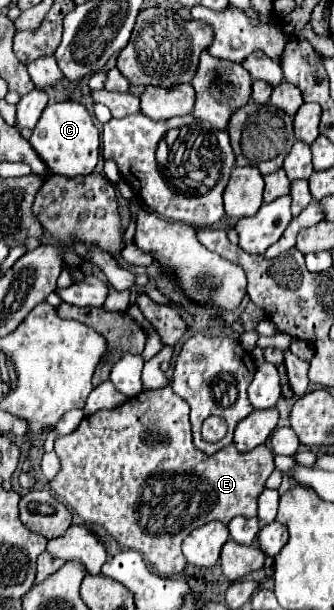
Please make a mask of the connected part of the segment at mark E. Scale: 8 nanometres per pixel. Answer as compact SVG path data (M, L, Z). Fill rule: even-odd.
M171 385L143 391L115 409L103 409L85 417L73 433L55 441L55 453L61 459L61 471L51 479L51 489L57 497L85 519L85 523L103 525L119 545L141 553L163 577L179 575L185 569L187 561L181 553L181 543L195 527L209 521L229 525L229 521L237 515L257 517L257 497L275 469L271 463L273 453L265 445L259 445L249 453L239 453L233 445L227 445L215 455L205 455L197 449L191 437L189 405L173 393ZM177 471L179 485L171 485L171 477L167 473ZM157 473L169 483L157 483Z

